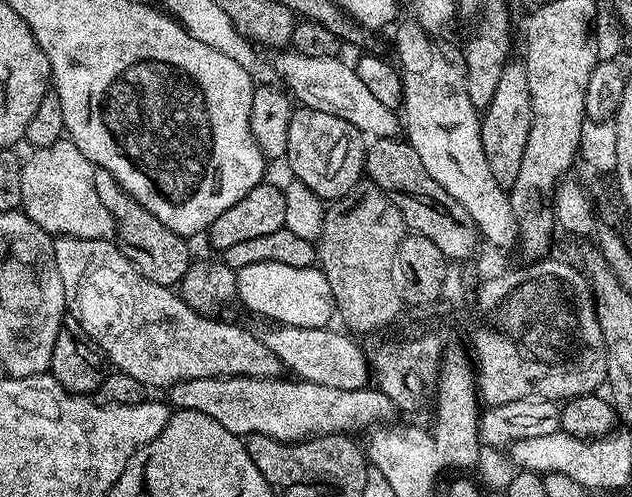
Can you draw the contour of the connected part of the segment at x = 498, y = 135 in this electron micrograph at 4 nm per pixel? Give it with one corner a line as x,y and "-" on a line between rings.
509,61
498,77
498,86
494,88
494,97
490,105
482,112
480,136
482,149
486,153
486,161
490,165
490,173
494,173
494,181
506,189
511,189
514,181
518,181
518,169
522,166
522,149
526,149
526,137
530,137
532,124
532,106
530,105
530,81
526,81
526,69
523,62

